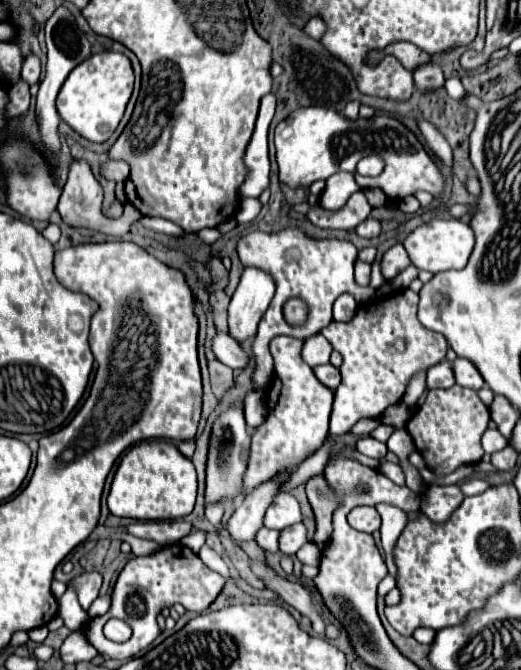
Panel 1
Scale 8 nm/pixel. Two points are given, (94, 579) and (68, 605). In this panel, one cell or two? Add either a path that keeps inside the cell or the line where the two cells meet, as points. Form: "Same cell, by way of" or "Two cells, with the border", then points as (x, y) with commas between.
Two cells, with the border (69, 585), (73, 585), (76, 588), (78, 594), (78, 601), (80, 602), (82, 609), (84, 609), (84, 611), (87, 611)

